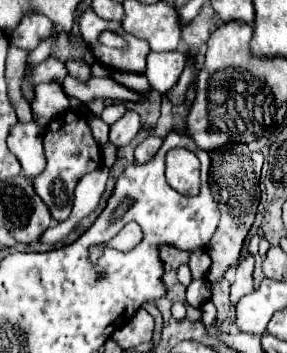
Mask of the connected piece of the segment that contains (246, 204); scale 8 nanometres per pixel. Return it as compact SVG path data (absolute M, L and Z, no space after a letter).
M225 144L221 148L215 148L209 152L211 166L209 166L209 186L213 192L213 198L219 206L221 220L217 226L217 232L211 236L209 244L205 246L205 252L209 258L213 258L213 264L207 272L209 282L219 282L227 268L237 266L243 242L253 226L255 212L259 206L259 176L263 166L263 154L249 150L247 144Z

